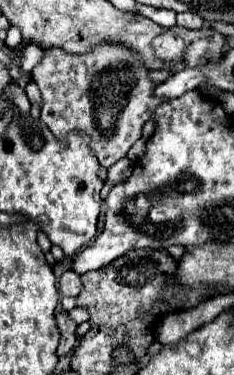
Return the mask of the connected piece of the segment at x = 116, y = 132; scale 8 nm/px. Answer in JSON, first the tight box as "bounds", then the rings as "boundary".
{"bounds":[32,46,162,168],"boundary":[[[96,46],[96,50],[92,50],[92,52],[88,52],[88,54],[66,54],[64,50],[44,50],[42,62],[36,64],[34,70],[32,70],[32,78],[34,78],[34,82],[38,84],[38,88],[40,88],[40,92],[42,92],[42,100],[44,100],[42,110],[40,110],[40,120],[52,130],[52,134],[54,134],[58,140],[64,140],[70,132],[76,132],[76,130],[82,130],[84,134],[88,134],[88,136],[90,136],[90,148],[92,148],[92,152],[96,154],[100,166],[104,166],[104,168],[110,168],[114,162],[118,162],[120,158],[126,156],[126,152],[132,148],[132,144],[142,136],[142,126],[144,126],[144,122],[150,120],[152,114],[154,114],[154,110],[162,104],[162,102],[158,102],[158,98],[152,96],[154,82],[148,80],[148,70],[146,70],[146,66],[142,66],[142,62],[138,60],[138,56],[136,56],[134,52],[122,50],[122,46]]]}

